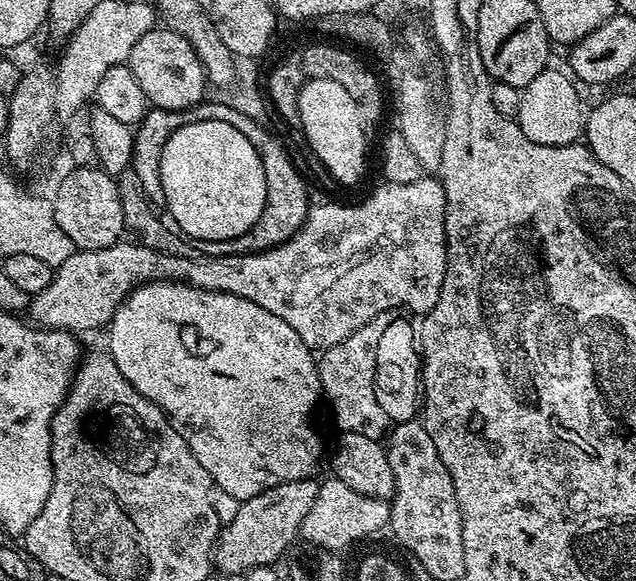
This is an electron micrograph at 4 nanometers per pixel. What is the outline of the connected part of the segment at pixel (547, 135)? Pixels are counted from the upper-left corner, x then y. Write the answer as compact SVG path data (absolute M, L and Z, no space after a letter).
M547 67L528 83L528 87L522 89L516 120L530 142L541 146L568 146L575 144L583 134L584 108L582 109L575 80L567 72L562 73L554 68Z

